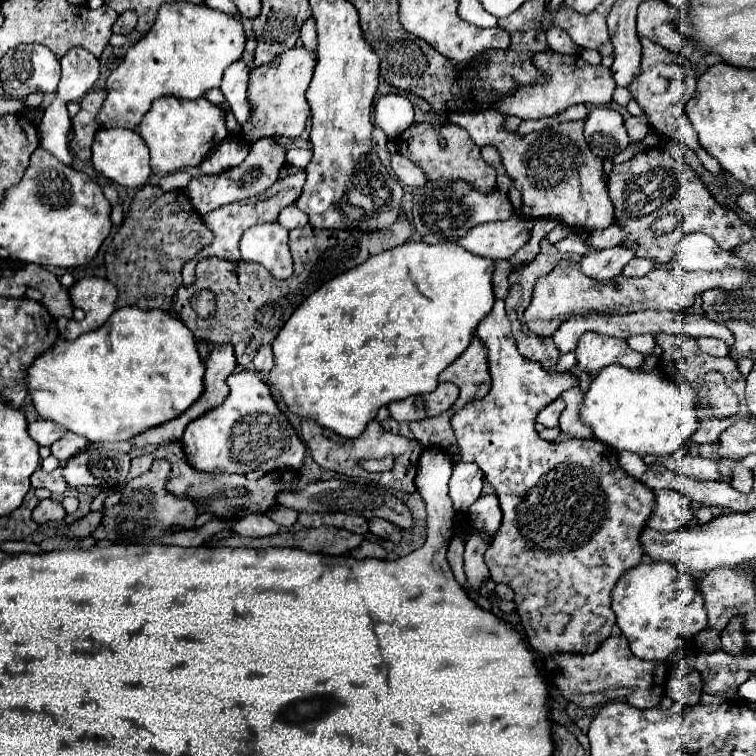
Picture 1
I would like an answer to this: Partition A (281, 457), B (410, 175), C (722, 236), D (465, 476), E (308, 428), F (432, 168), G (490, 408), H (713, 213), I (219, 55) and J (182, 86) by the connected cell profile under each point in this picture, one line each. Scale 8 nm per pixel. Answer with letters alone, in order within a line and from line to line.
A
B
C H
D
E
F
G
I J

